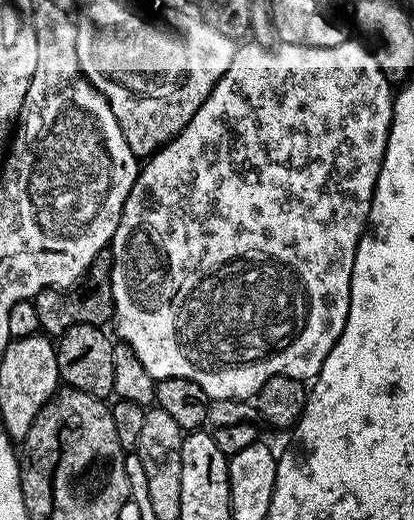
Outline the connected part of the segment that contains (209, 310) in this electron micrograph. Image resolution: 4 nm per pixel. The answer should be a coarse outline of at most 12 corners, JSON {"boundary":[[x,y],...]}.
{"boundary":[[241,42],[141,166],[115,338],[248,401],[348,320],[393,84]]}

